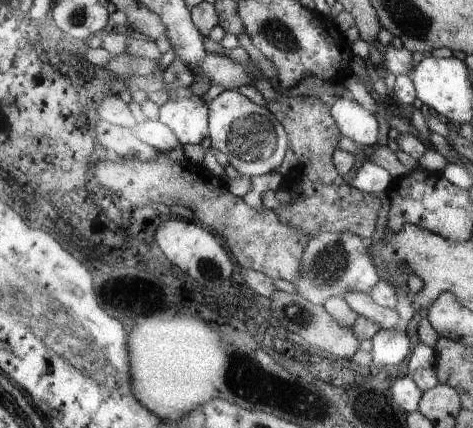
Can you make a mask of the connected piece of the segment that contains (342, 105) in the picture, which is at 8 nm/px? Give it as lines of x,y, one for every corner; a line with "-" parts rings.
348,93
338,96
329,107
329,112
341,135
348,137
356,145
371,146
378,141
378,119

